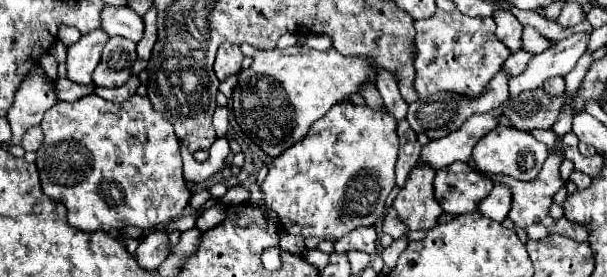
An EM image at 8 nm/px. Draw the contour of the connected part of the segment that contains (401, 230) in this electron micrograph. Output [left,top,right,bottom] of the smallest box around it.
[383,207,407,239]

